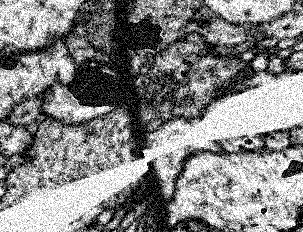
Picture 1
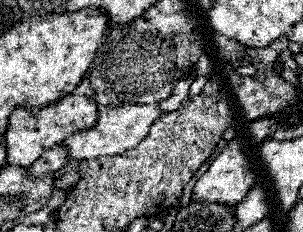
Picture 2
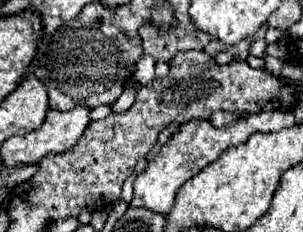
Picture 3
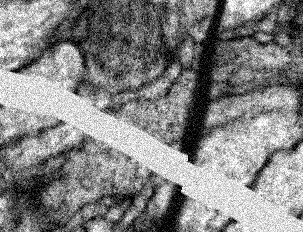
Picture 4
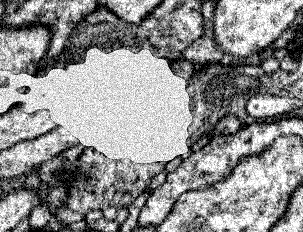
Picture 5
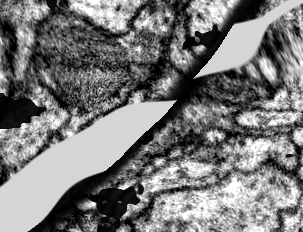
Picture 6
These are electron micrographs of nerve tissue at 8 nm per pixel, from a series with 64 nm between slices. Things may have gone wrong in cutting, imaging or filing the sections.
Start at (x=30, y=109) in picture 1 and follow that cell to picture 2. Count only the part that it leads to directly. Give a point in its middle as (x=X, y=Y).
(x=54, y=160)

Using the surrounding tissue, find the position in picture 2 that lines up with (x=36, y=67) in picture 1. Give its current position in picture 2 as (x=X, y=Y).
(x=63, y=109)

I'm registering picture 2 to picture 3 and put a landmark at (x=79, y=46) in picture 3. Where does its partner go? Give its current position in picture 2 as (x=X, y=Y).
(x=137, y=48)

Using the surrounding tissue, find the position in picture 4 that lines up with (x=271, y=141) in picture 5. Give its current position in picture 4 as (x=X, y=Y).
(x=253, y=119)

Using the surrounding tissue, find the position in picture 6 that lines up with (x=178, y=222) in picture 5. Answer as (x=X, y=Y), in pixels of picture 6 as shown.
(x=161, y=215)

